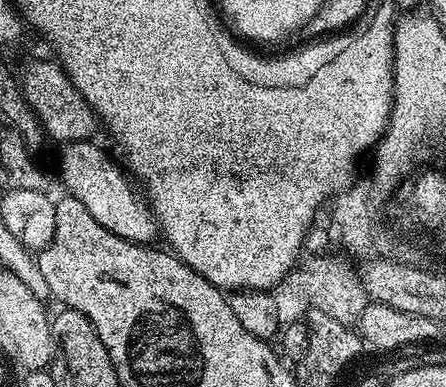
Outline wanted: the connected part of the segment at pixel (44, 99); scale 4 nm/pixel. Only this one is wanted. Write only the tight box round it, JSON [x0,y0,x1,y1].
[20,60,100,143]

